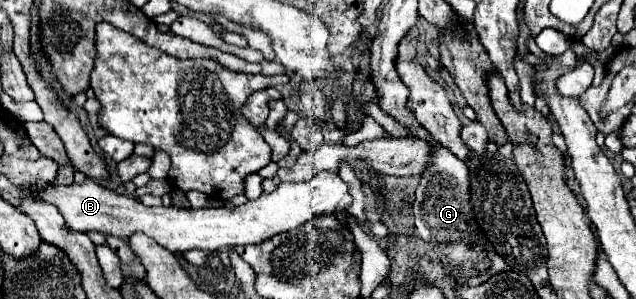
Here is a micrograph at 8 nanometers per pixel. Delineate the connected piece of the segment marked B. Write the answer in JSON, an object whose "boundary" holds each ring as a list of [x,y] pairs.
{"boundary":[[[320,172],[306,182],[280,184],[274,192],[262,194],[258,200],[248,200],[244,206],[236,206],[232,210],[228,208],[178,210],[174,206],[146,208],[134,196],[116,194],[114,190],[102,188],[94,180],[84,180],[82,184],[72,184],[72,186],[50,186],[48,184],[48,186],[42,186],[42,190],[38,192],[38,198],[54,204],[64,216],[68,228],[72,230],[78,230],[78,232],[98,230],[102,234],[112,234],[118,238],[124,238],[134,232],[144,232],[150,238],[154,238],[160,246],[176,254],[190,250],[190,248],[200,248],[210,254],[210,252],[216,252],[228,246],[258,244],[284,230],[294,230],[296,226],[302,226],[314,216],[346,210],[354,202],[350,194],[350,186],[340,178],[338,172]]]}

